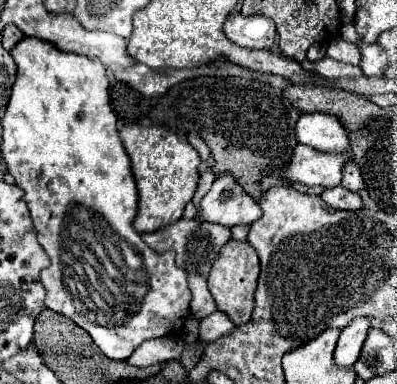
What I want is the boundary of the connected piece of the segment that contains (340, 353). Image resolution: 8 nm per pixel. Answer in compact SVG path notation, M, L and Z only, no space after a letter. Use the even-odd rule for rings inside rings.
M356 318L350 326L346 326L340 334L340 340L336 344L334 350L334 364L340 368L352 368L354 362L360 356L362 344L366 340L370 328L370 320L368 318Z

